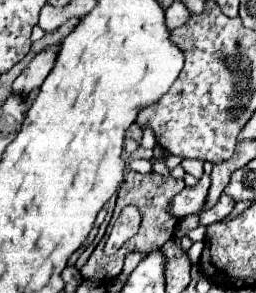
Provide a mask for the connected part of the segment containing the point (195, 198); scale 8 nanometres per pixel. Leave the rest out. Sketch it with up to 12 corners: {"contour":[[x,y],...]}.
{"contour":[[211,178],[185,186],[171,202],[171,214],[181,220],[201,212]]}

